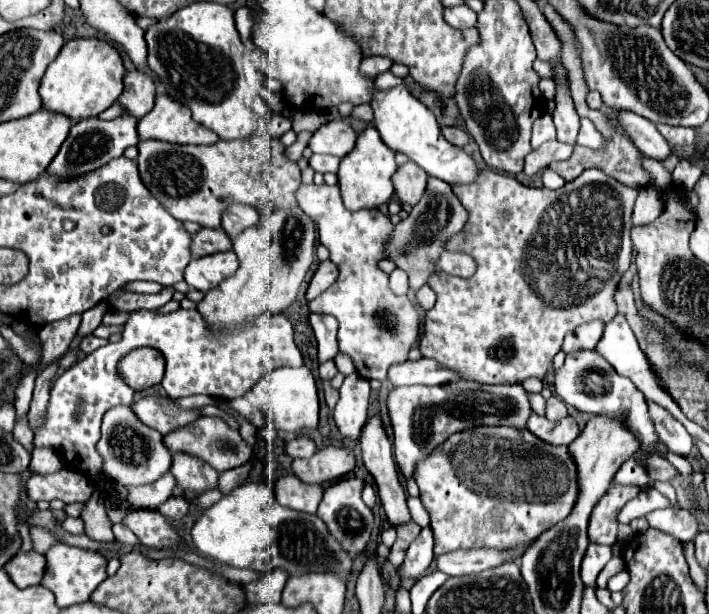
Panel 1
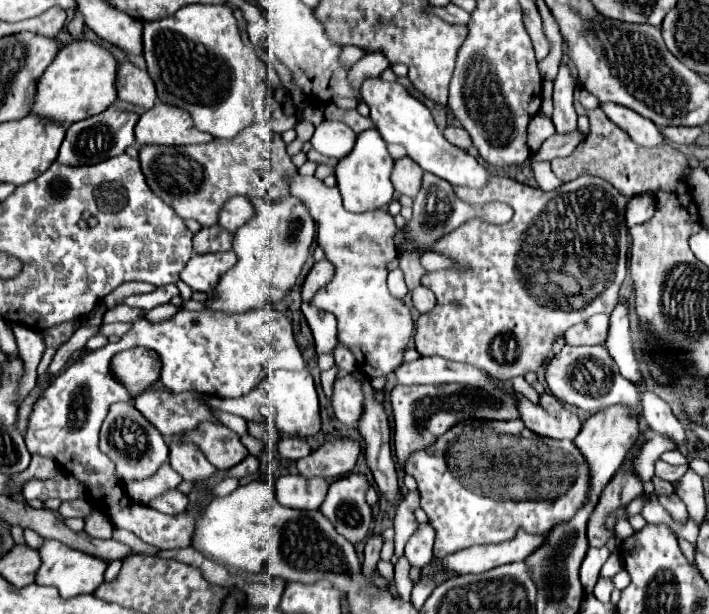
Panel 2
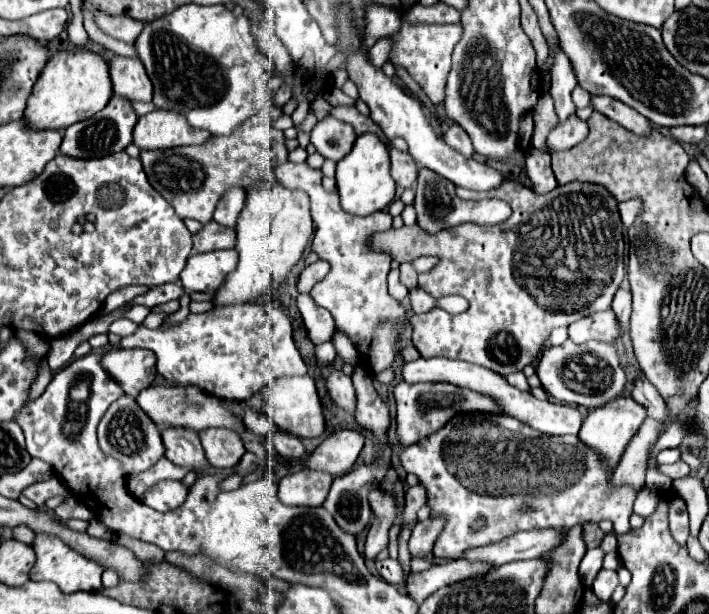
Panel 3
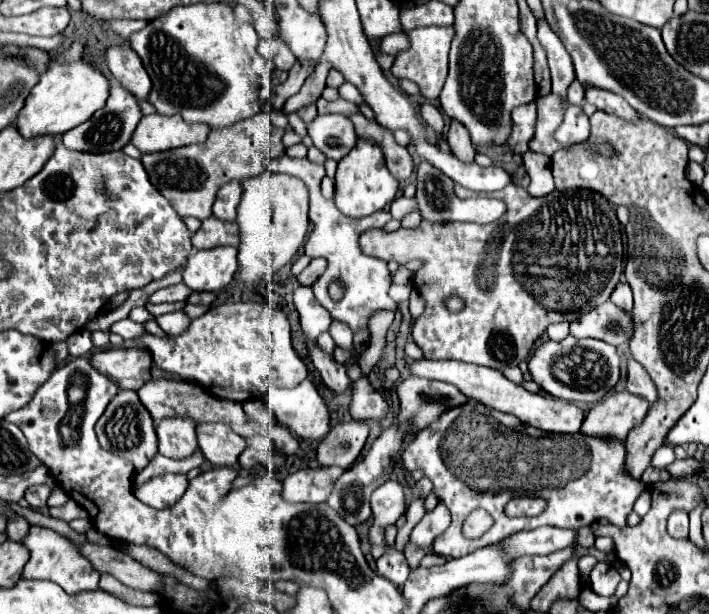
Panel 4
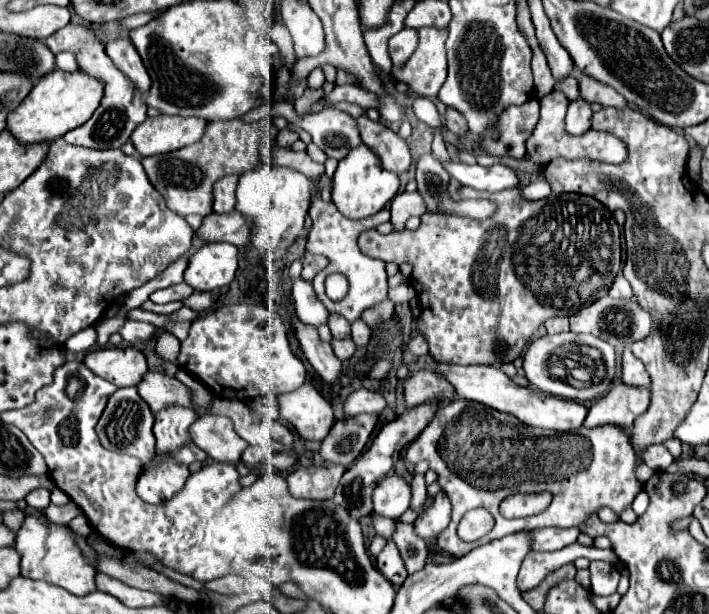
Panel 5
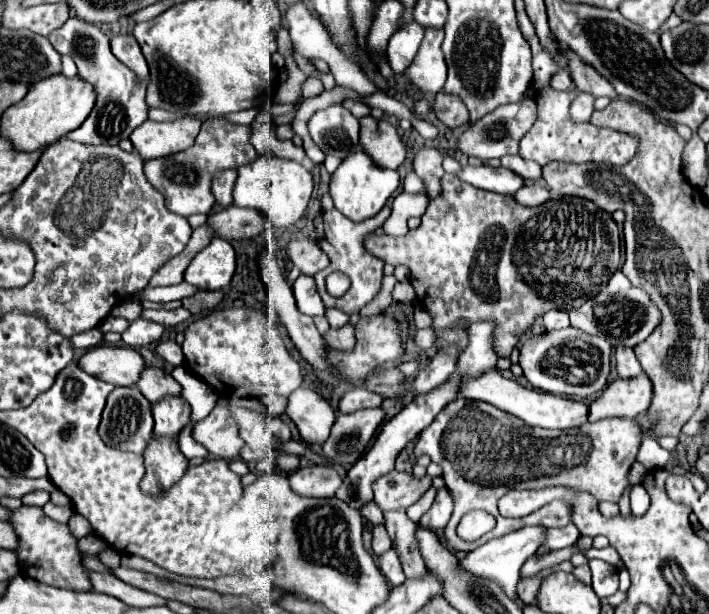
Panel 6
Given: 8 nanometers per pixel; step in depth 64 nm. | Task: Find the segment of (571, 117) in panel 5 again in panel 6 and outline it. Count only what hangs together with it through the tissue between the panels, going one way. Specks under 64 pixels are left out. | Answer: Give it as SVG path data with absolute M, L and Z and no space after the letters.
M580 92L576 96L576 100L572 102L572 108L570 108L574 122L588 122L592 112L594 112L594 98L588 96L586 92Z

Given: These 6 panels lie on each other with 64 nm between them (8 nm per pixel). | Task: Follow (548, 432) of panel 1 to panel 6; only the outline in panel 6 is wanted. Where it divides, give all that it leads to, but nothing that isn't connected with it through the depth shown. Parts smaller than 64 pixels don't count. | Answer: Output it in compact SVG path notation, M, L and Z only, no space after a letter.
M496 368L486 372L486 374L482 374L476 380L468 380L468 384L462 386L460 394L464 398L470 398L470 400L482 400L482 402L494 404L500 410L522 418L526 424L540 426L540 428L568 430L568 428L578 428L578 426L582 426L588 420L588 406L584 402L578 402L578 400L572 400L572 398L566 398L566 396L556 396L556 394L524 388L522 384L500 376Z

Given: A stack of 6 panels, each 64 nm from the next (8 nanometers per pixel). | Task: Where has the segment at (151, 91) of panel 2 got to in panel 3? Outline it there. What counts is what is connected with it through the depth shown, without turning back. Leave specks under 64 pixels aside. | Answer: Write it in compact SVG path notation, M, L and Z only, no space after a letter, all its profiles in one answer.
M114 56L110 60L110 76L114 84L114 92L136 102L152 100L152 82L138 58Z

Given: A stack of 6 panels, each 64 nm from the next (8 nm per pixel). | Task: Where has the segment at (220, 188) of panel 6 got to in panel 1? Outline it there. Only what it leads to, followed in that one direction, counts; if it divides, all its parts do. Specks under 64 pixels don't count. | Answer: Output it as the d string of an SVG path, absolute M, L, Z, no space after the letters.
M230 204L222 216L222 228L230 238L236 238L242 230L256 226L260 222L260 214L256 208L248 204Z

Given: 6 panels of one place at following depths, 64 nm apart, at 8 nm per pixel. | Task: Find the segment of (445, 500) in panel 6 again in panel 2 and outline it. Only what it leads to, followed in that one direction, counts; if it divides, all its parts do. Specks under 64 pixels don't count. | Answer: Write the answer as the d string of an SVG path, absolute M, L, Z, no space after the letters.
M420 524L418 530L410 536L406 544L406 558L412 566L426 566L432 562L432 546L434 546L436 532L430 524Z

